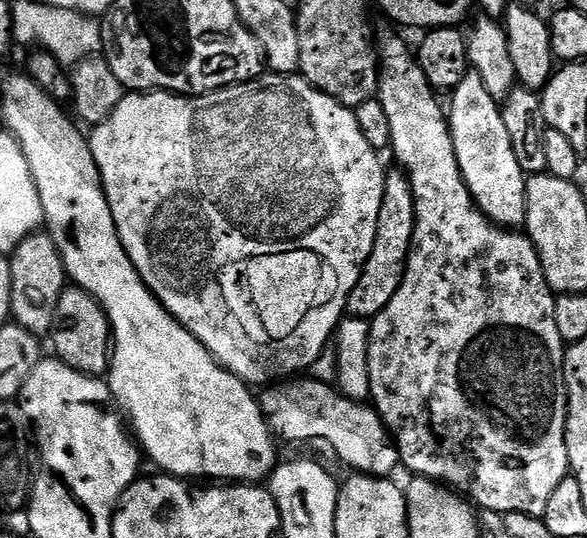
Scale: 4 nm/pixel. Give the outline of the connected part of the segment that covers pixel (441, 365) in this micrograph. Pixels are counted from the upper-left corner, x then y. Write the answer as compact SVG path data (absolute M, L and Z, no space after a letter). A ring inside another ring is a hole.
M386 35L377 40L376 50L381 56L380 59L380 74L378 76L378 93L377 101L380 105L384 105L384 114L388 117L388 125L392 125L392 141L390 147L394 155L398 158L397 166L405 171L407 179L410 181L412 189L412 197L414 198L414 208L416 209L416 221L414 222L414 240L410 246L410 256L406 262L406 272L400 281L400 289L396 289L396 297L392 297L392 301L388 301L388 305L384 305L384 309L370 323L370 344L368 345L368 377L370 378L370 398L378 416L382 419L382 424L386 426L386 430L390 432L391 439L394 440L394 445L398 449L398 457L403 468L407 467L414 477L423 479L433 479L436 483L441 483L459 493L461 493L471 504L477 505L482 511L498 511L502 516L507 516L510 513L524 513L525 515L536 515L539 517L545 516L548 509L548 497L552 497L556 485L560 485L560 481L564 481L571 474L570 462L568 461L568 445L566 444L566 382L564 381L564 361L566 360L567 344L563 343L560 337L560 329L556 329L556 309L554 308L555 292L550 290L548 281L544 277L544 269L540 265L540 257L538 251L534 248L534 242L530 236L518 229L507 229L491 223L490 218L474 204L472 193L468 189L468 185L464 181L464 177L460 173L460 165L456 161L456 153L454 152L454 142L450 136L450 125L448 122L447 112L438 104L439 96L436 94L433 87L424 77L424 73L420 69L415 52L412 47L409 47L404 40L398 35Z

